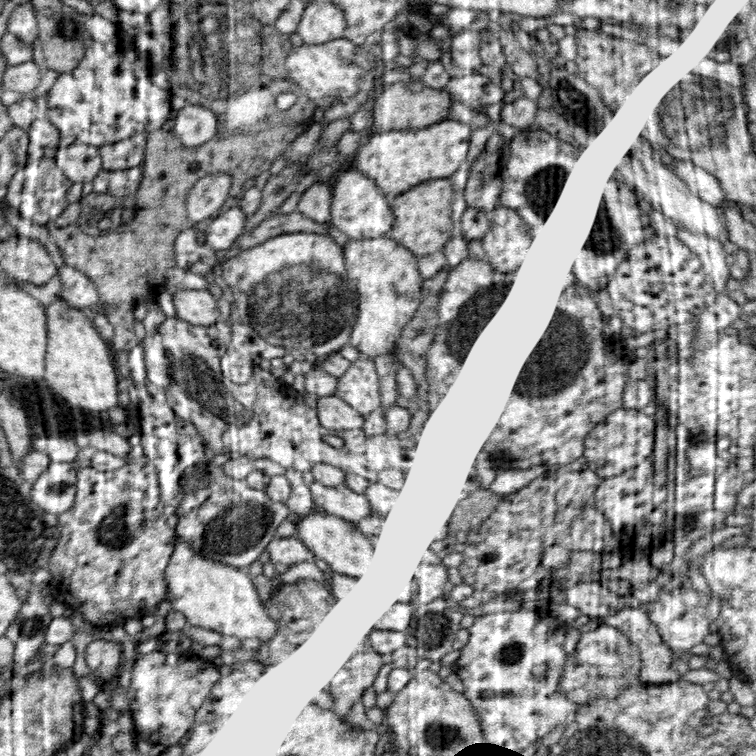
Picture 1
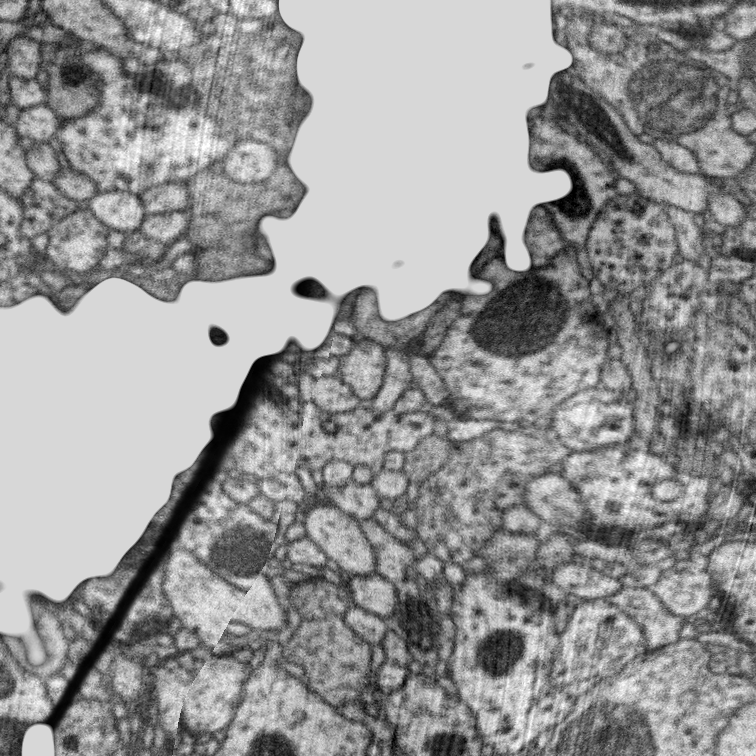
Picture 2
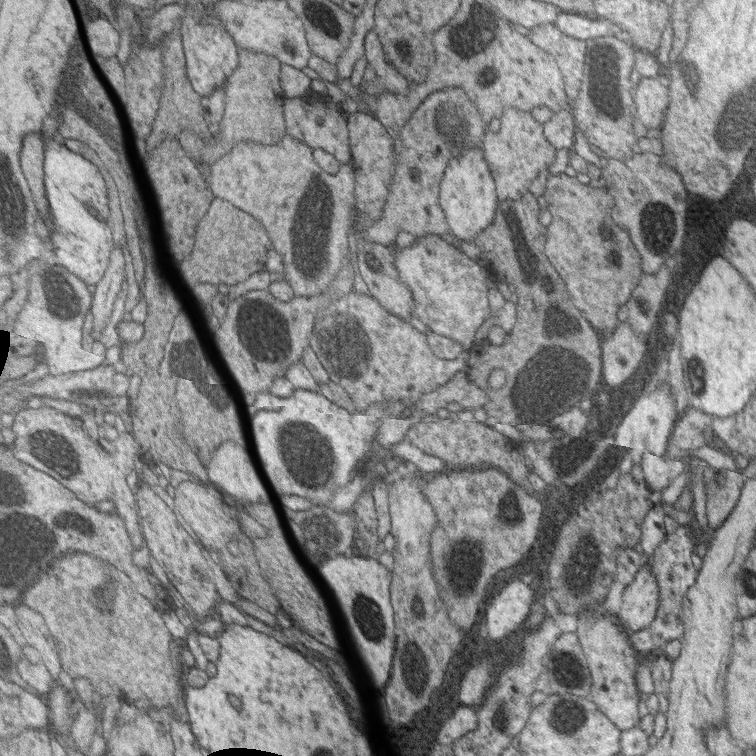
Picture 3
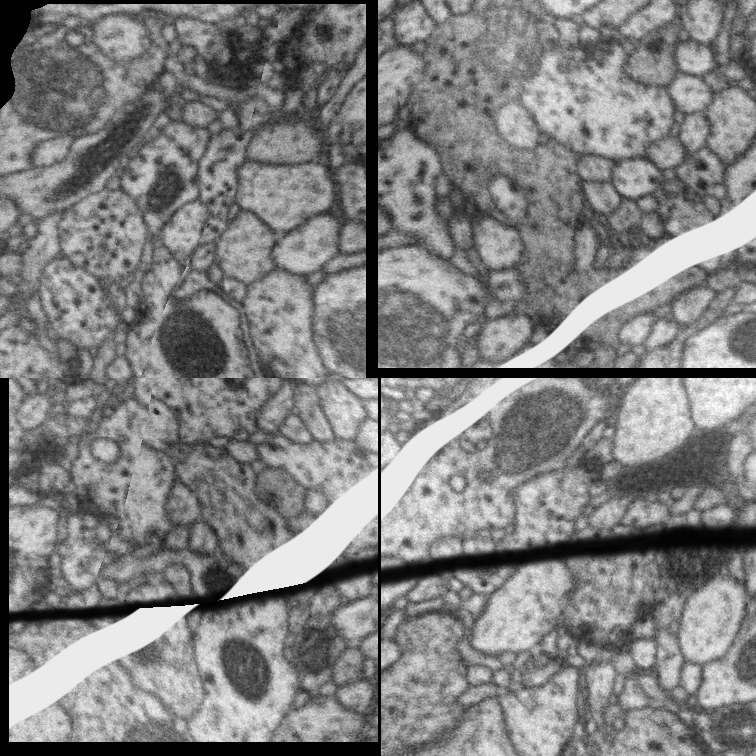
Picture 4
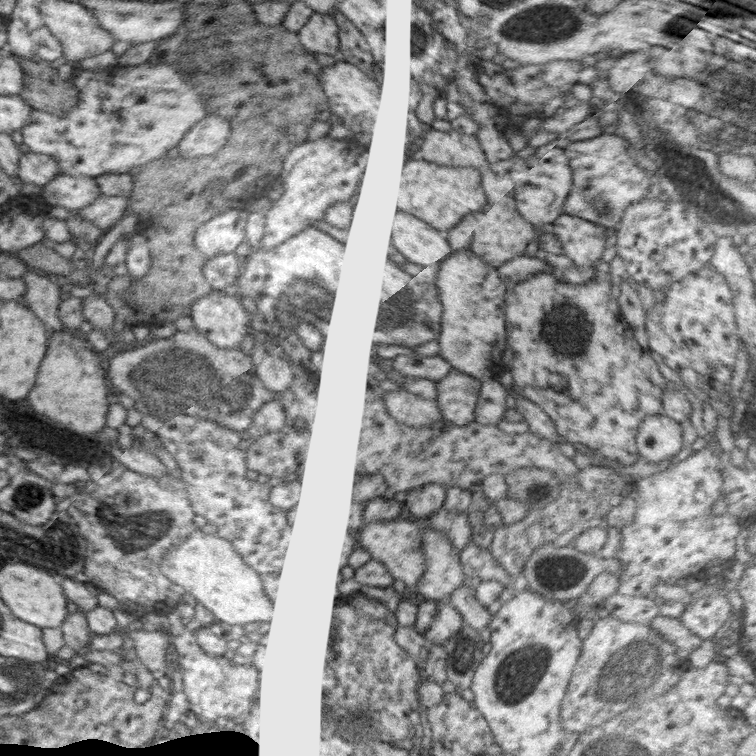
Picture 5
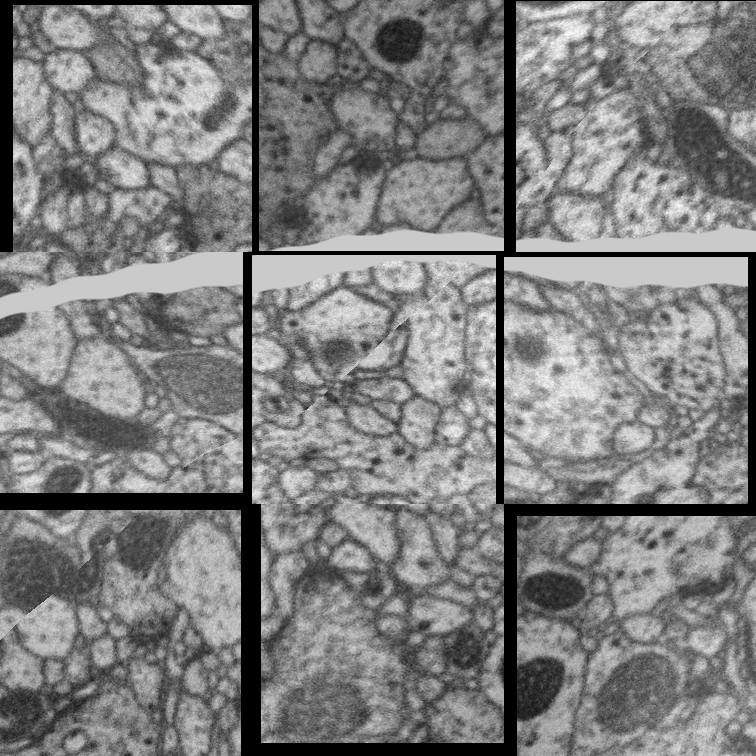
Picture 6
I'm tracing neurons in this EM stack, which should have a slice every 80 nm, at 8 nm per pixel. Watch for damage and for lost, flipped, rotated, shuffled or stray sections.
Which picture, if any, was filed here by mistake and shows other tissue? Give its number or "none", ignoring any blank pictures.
3

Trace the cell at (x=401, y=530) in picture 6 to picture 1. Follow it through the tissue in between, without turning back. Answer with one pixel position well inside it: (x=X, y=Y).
(x=434, y=583)

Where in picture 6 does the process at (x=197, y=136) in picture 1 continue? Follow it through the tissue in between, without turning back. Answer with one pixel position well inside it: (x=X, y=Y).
(x=243, y=162)

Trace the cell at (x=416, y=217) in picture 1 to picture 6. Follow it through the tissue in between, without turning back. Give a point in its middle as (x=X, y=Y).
(x=453, y=266)

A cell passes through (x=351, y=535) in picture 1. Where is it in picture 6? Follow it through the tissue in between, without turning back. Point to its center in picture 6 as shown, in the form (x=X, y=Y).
(x=375, y=527)

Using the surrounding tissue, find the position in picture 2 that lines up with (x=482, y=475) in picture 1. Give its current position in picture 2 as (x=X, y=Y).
(x=431, y=420)

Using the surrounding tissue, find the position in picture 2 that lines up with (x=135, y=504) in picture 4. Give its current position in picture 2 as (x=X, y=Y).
(x=622, y=502)

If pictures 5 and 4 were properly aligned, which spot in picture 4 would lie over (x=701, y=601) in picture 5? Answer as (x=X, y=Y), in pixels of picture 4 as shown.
(x=88, y=548)

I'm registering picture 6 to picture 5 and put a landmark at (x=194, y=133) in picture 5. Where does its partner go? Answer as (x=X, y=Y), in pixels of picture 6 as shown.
(x=224, y=147)

